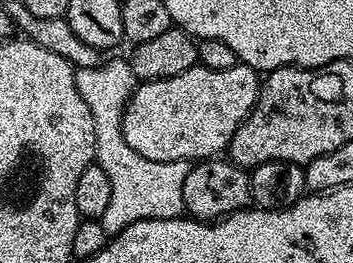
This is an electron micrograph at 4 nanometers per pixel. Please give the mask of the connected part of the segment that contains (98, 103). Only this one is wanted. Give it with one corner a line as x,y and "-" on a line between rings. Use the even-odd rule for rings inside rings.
128,60
108,61
76,70
75,87
81,90
83,103
87,103
95,123
96,164
101,165
111,179
111,203
107,203
107,211
103,211
100,220
109,234
116,235
131,227
131,223
139,223
143,219
175,219
182,216
185,213
183,179
187,179
190,162
143,159
139,151
127,145
127,139
123,139
121,120
129,96
139,82

